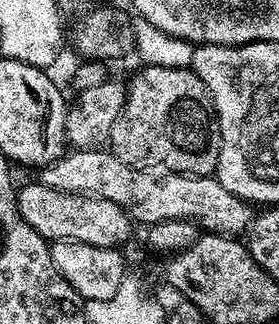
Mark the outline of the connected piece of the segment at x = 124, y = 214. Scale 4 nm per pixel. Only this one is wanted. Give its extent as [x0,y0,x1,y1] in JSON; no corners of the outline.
[18,181,130,248]

